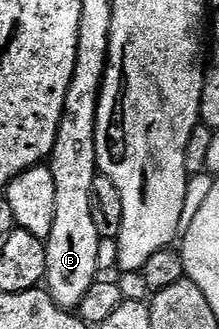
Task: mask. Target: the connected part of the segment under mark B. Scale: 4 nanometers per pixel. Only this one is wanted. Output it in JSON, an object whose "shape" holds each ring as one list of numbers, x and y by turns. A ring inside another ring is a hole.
{"shape":[[86,18,86,30,80,30,78,33,78,51,74,71,64,100,62,119,58,124,54,147,48,159,52,180,56,186,56,208,52,216,52,230,44,239,46,244,44,286,53,302,68,311,77,308,80,300,84,298,84,292,88,292,90,285,99,277,98,245,100,245,100,239,96,232,96,224,92,224,90,197,92,196,92,180,96,177,94,125,98,115,98,95,102,89,102,75,106,72,106,49,109,43,110,29,106,26,106,22,102,22,102,18,98,18,98,22,90,22,90,18]]}

